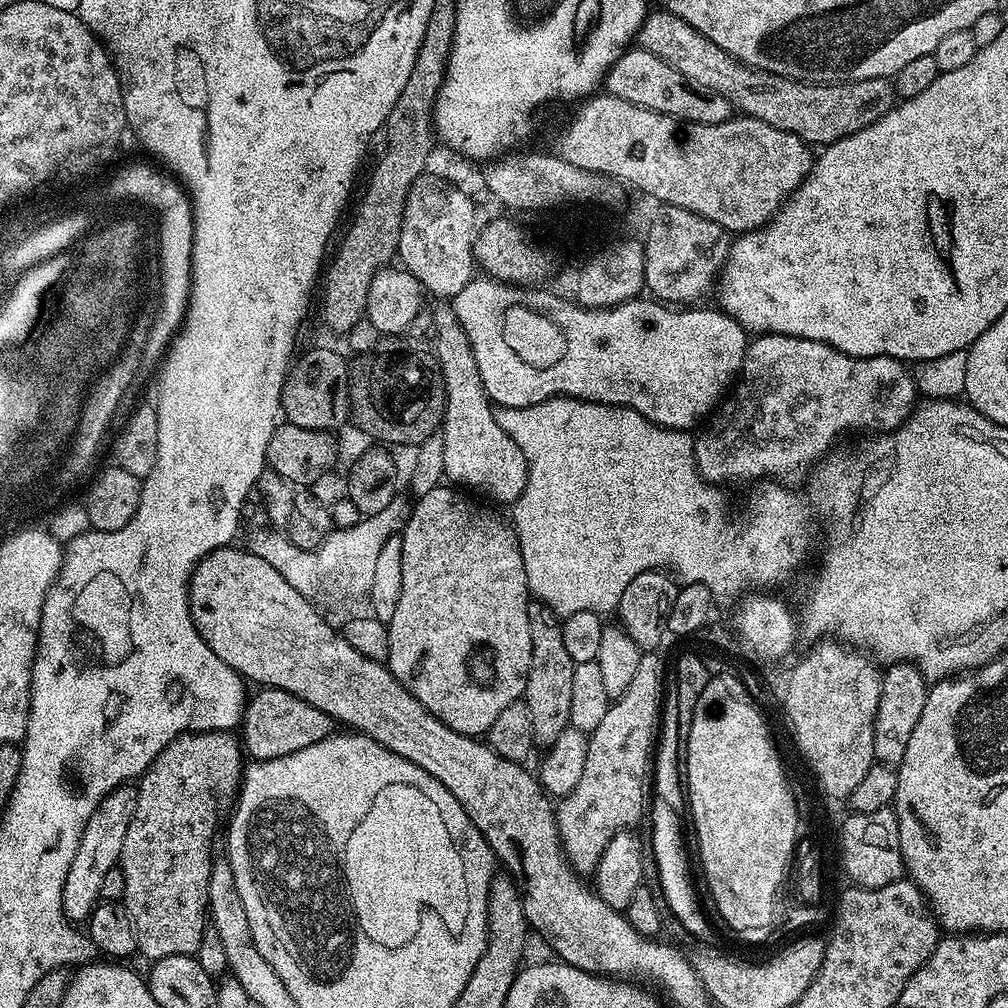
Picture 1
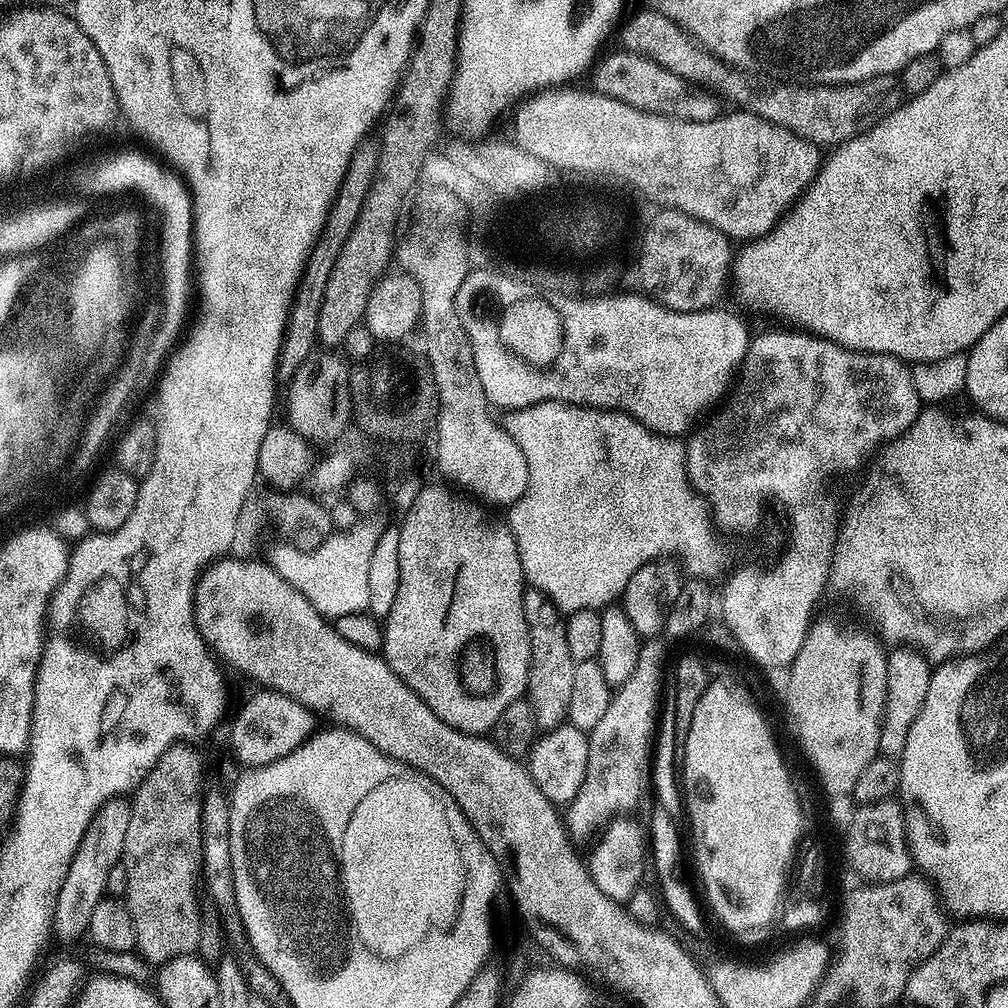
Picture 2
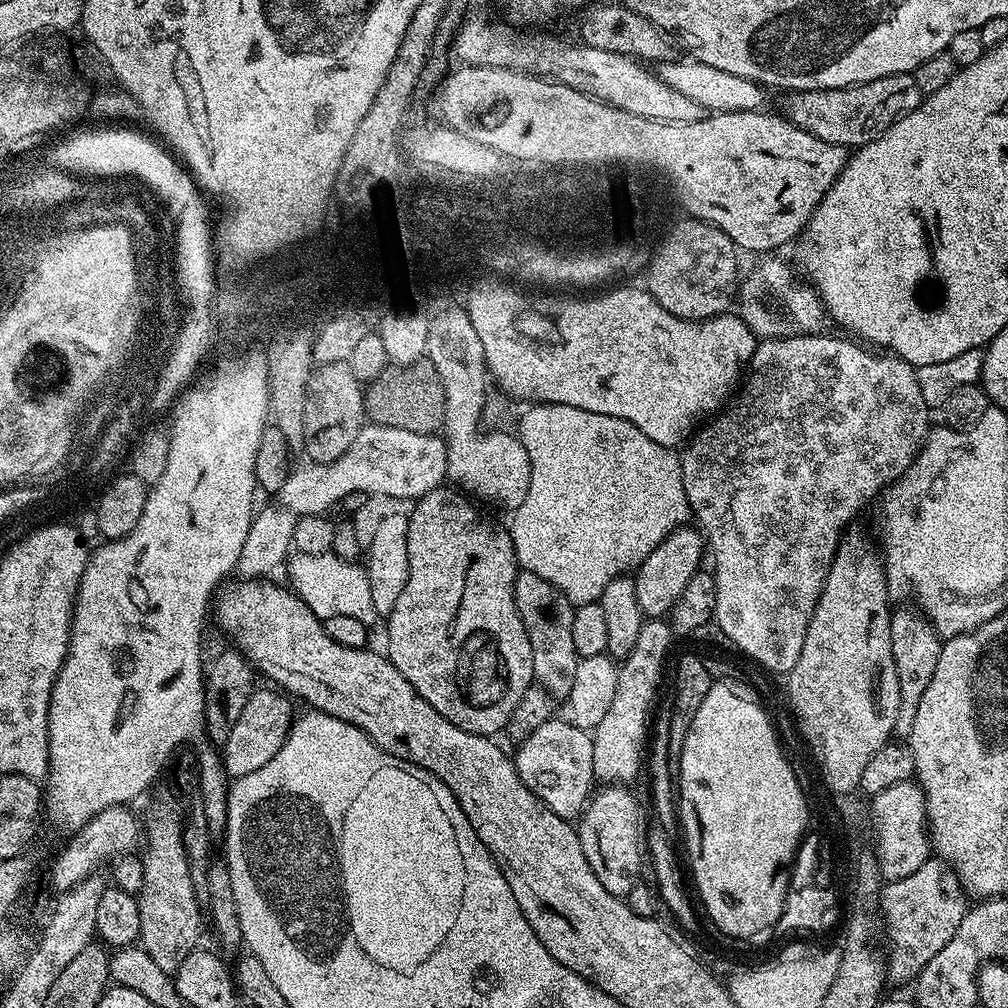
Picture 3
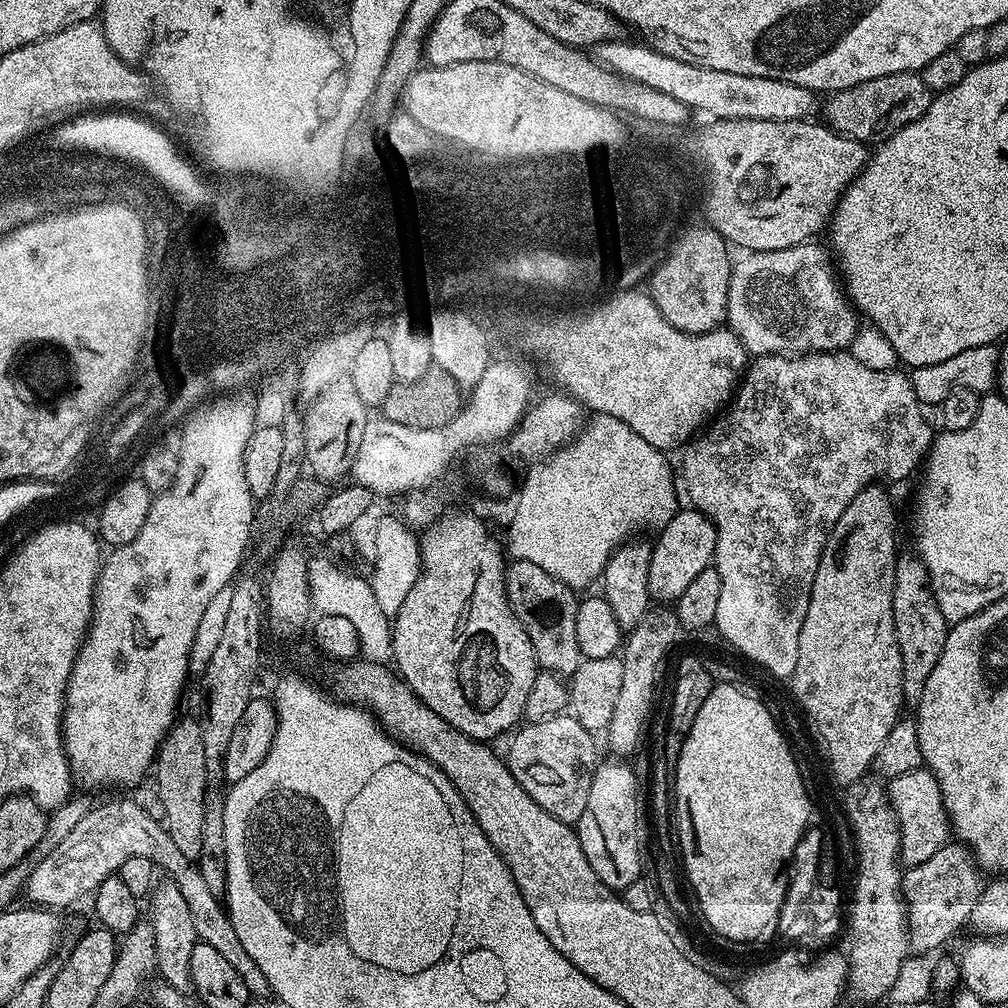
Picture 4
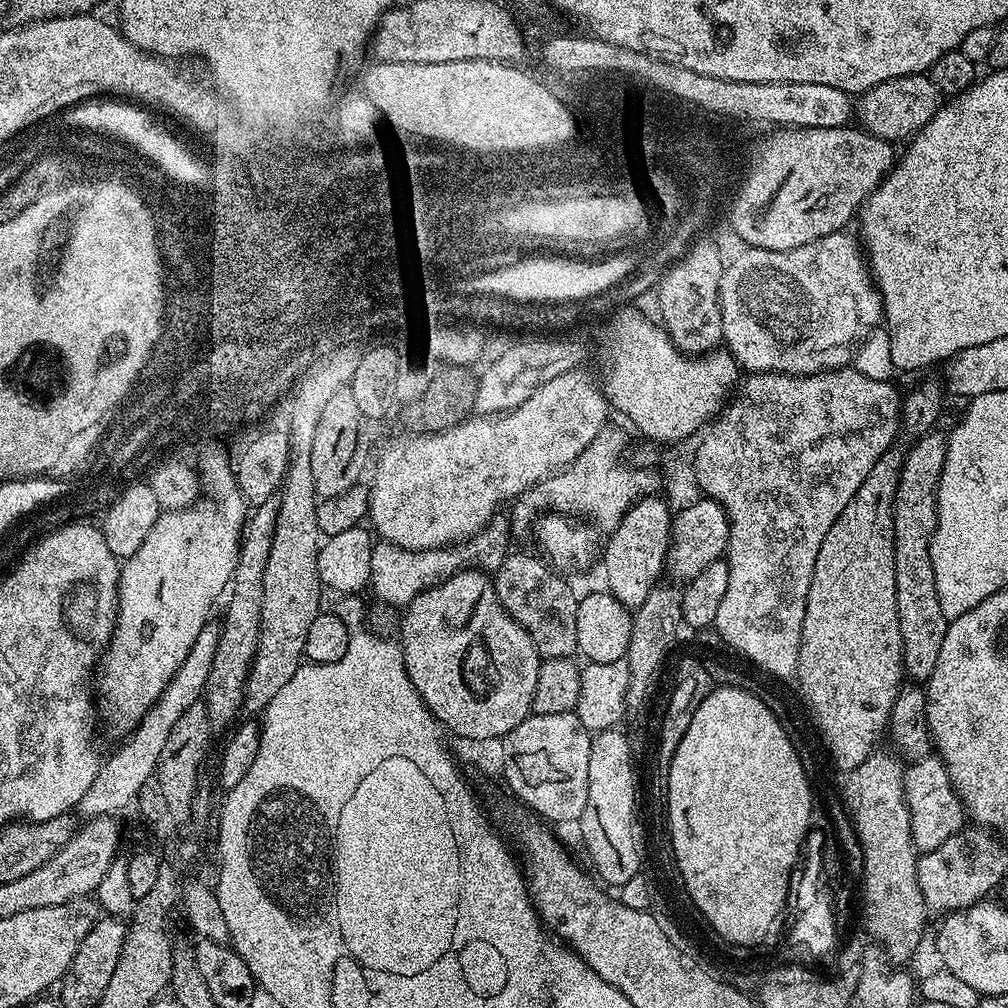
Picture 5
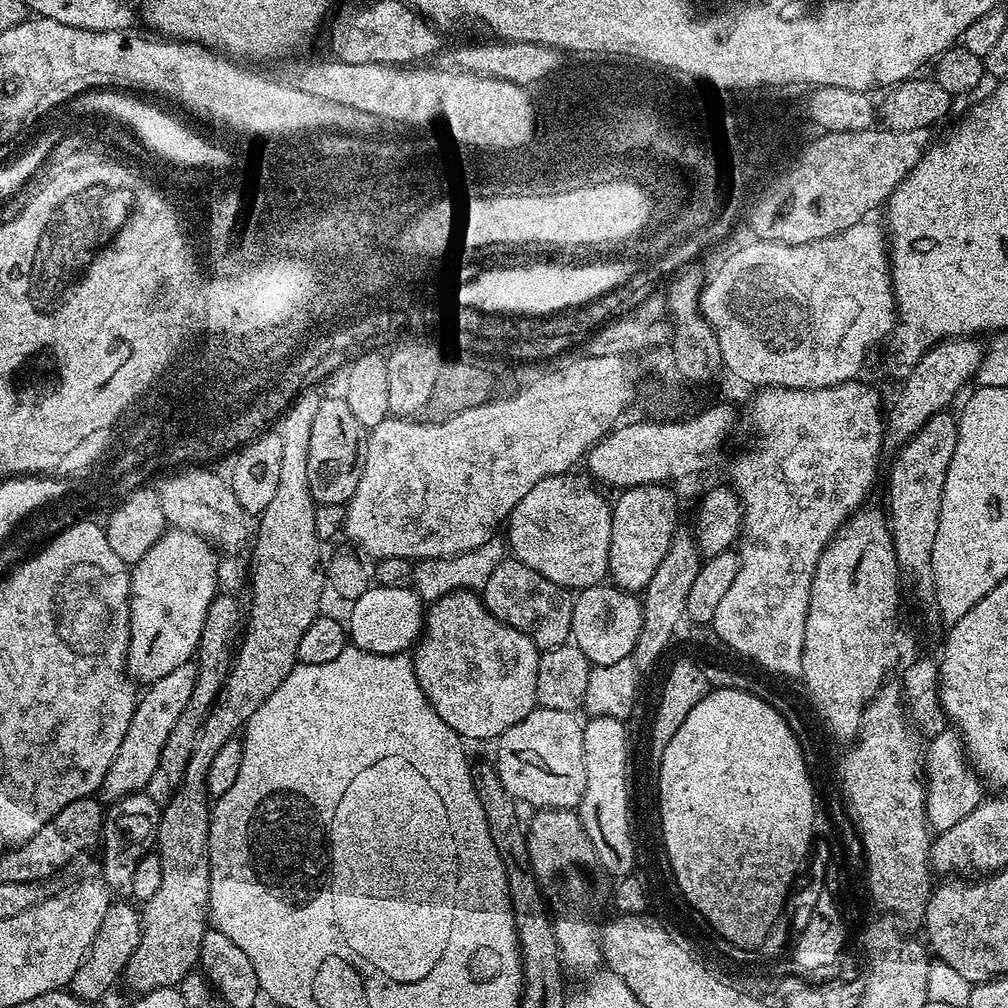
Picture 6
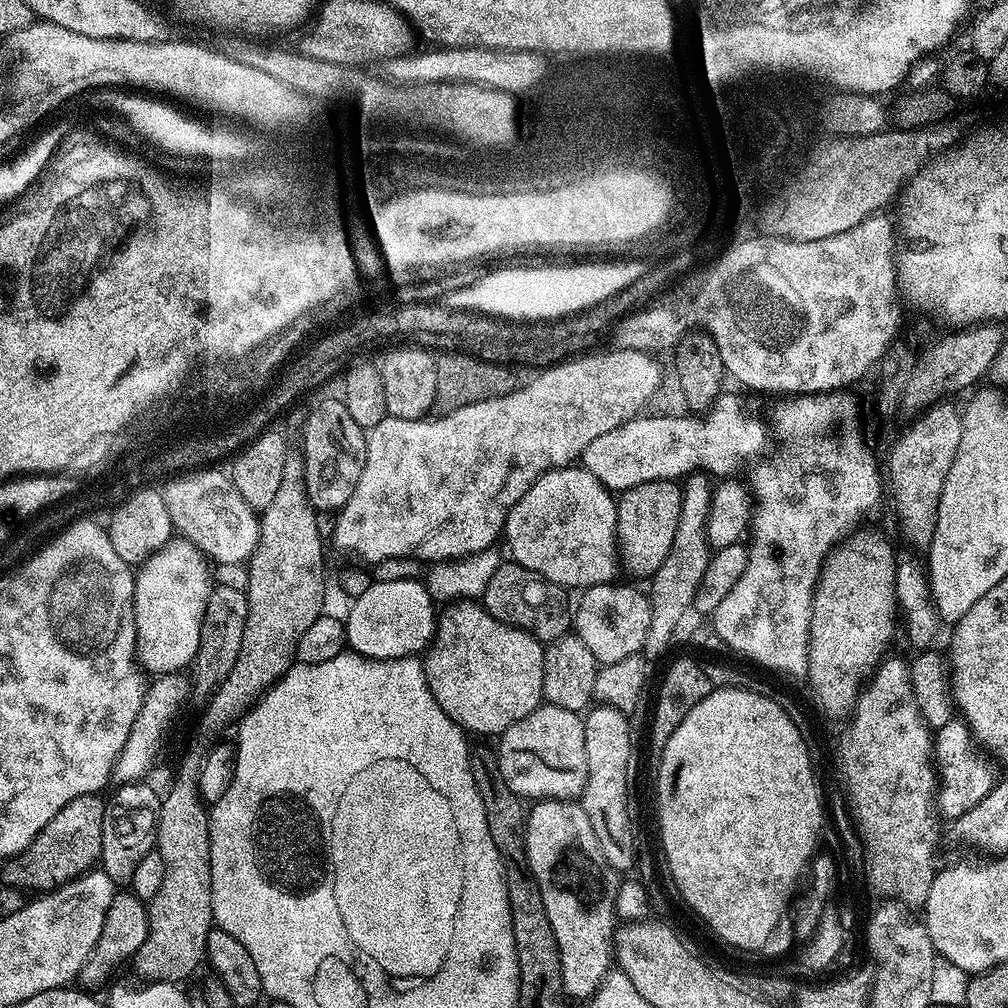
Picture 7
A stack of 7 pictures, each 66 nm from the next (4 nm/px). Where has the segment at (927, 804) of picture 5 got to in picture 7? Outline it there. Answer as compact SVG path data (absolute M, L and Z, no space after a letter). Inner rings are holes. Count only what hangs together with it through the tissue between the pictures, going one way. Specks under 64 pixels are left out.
M954 718L946 726L935 729L934 760L938 765L938 812L941 817L949 816L955 822L966 810L978 806L986 794L996 785L997 773L992 773L988 760L983 756L972 728L963 719Z

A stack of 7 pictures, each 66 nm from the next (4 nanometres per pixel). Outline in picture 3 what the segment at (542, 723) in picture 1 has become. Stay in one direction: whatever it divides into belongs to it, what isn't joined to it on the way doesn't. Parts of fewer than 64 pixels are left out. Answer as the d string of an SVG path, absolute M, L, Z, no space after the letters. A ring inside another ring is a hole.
M523 570L516 573L514 602L516 603L518 614L522 618L522 626L526 630L526 638L530 638L532 675L535 683L557 701L567 701L570 694L570 685L574 682L574 670L578 670L578 662L581 657L574 650L574 614L576 613L576 608L572 601L566 598L566 594L562 594L562 590L558 590L558 586L546 582L546 578L538 578L538 574Z

